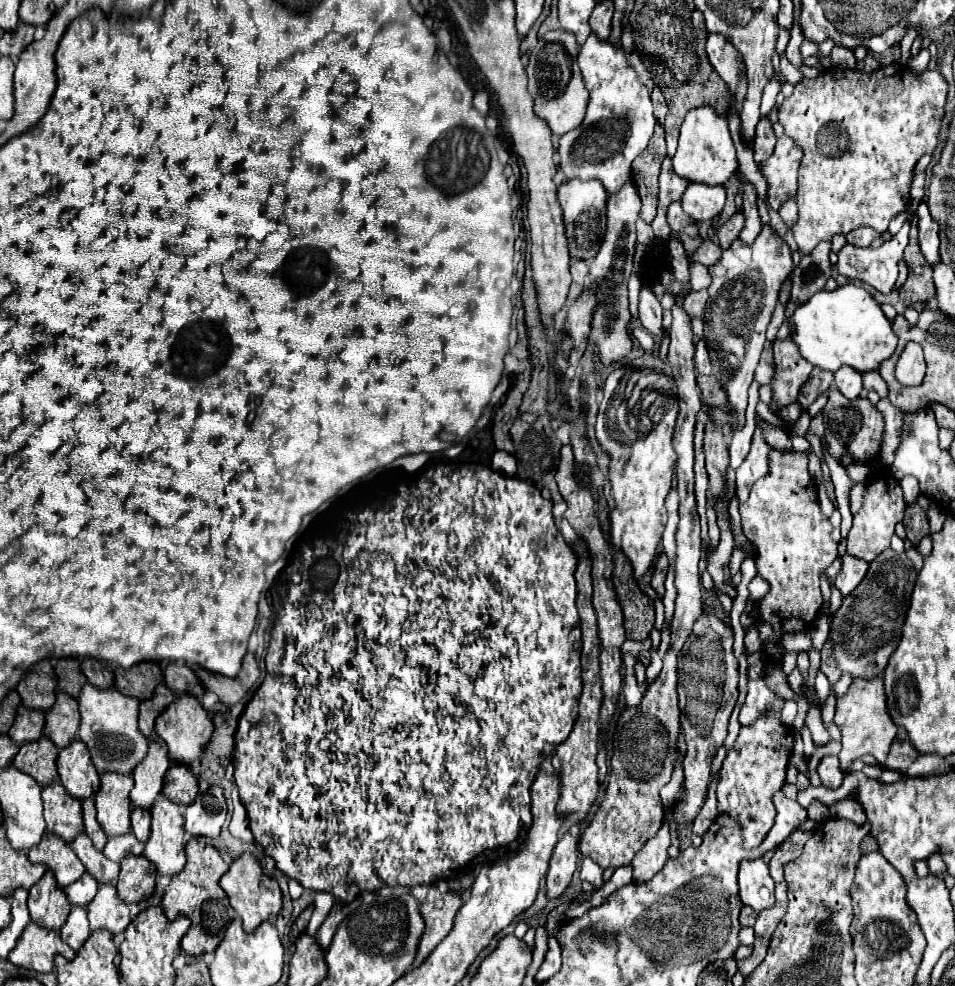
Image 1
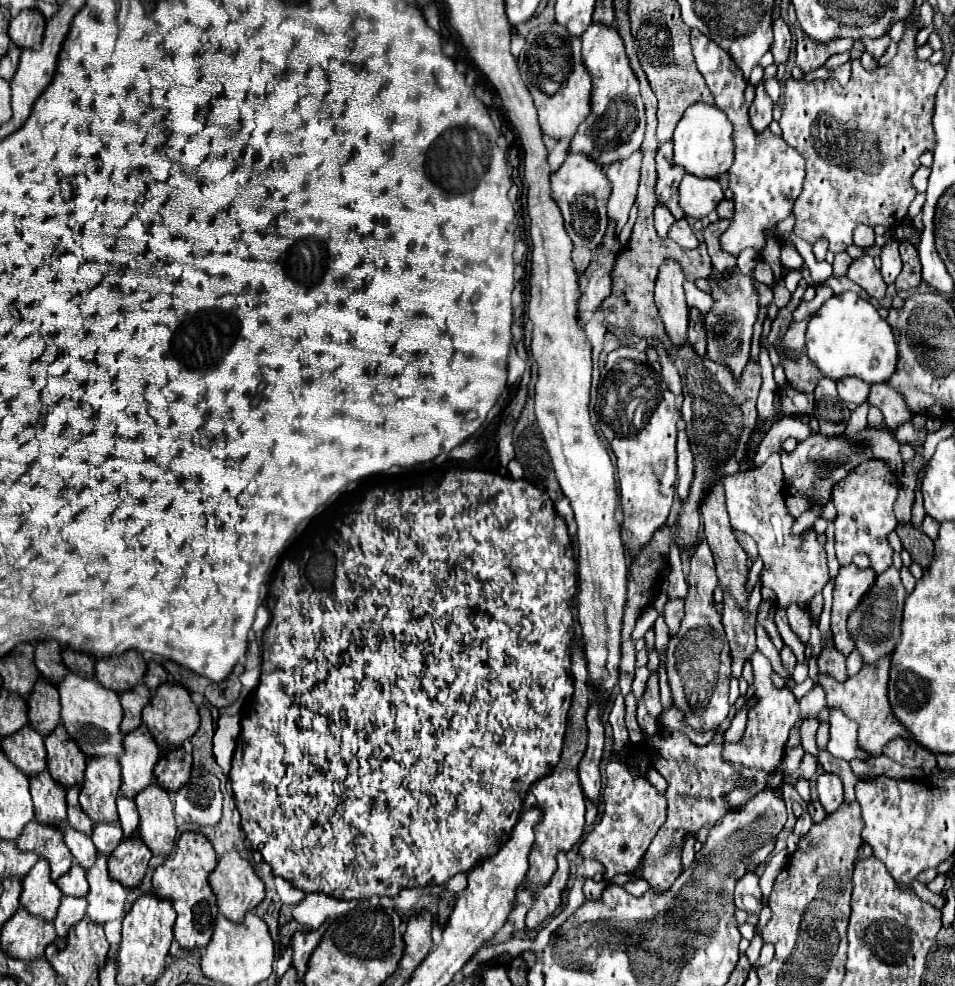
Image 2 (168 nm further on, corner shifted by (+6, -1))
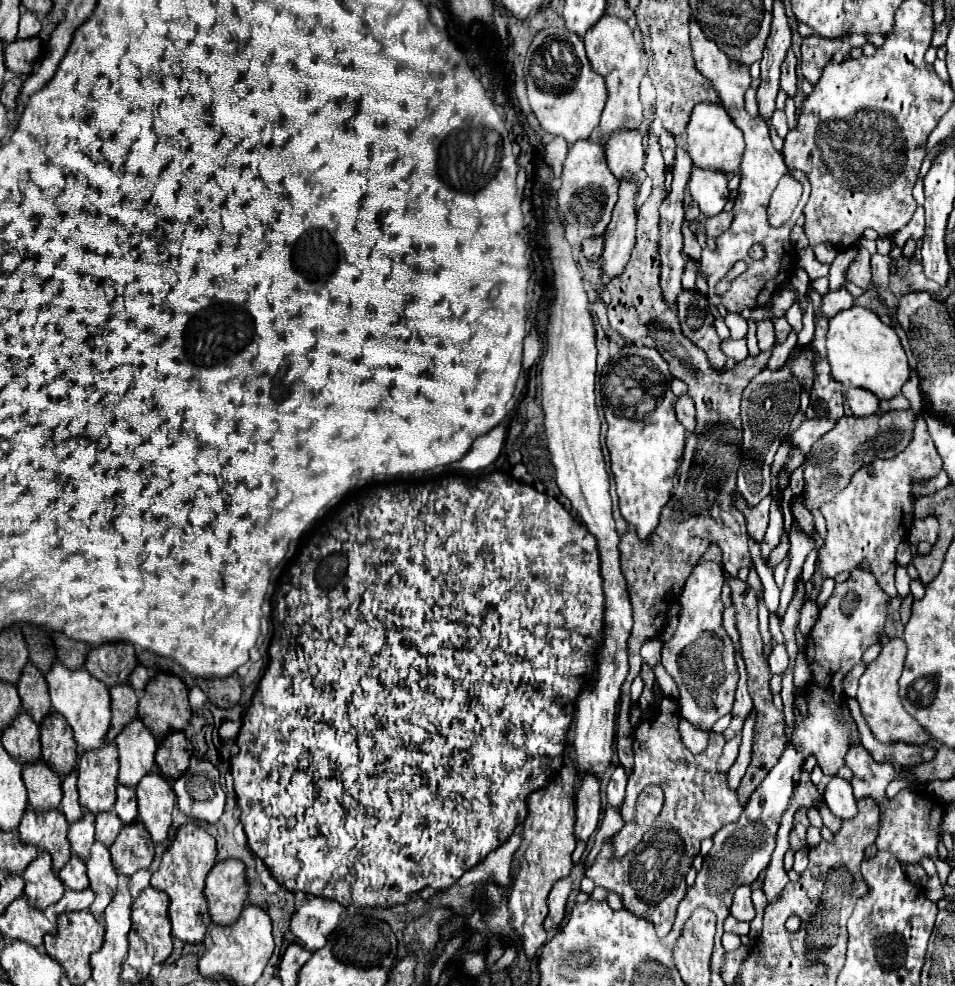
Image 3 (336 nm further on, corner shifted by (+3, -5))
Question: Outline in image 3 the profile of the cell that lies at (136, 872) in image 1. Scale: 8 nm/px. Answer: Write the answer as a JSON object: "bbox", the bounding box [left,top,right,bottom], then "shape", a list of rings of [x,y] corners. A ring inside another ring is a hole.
{"bbox":[110,820,154,876],"shape":[[[140,820],[122,826],[116,842],[110,846],[112,862],[116,872],[122,876],[132,876],[142,868],[150,868],[154,860],[154,844]]]}

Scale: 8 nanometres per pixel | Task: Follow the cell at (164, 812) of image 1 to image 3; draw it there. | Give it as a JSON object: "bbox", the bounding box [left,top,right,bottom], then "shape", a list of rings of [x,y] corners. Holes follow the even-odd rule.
{"bbox":[136,772,176,844],"shape":[[[152,772],[138,782],[136,794],[138,794],[138,818],[144,822],[154,842],[158,844],[164,842],[172,822],[170,814],[176,802],[170,782],[162,778],[160,772]]]}

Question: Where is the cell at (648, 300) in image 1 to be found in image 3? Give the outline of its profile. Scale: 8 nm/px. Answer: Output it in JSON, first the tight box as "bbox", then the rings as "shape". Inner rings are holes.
{"bbox":[676,396,694,436],"shape":[[[682,396],[676,402],[676,418],[678,422],[682,422],[682,426],[686,426],[686,436],[690,436],[694,432],[694,402],[690,396]]]}

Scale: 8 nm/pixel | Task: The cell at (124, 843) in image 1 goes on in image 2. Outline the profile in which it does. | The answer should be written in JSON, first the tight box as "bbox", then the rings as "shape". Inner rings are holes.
{"bbox":[91,824,123,856],"shape":[[[97,824],[91,836],[97,852],[103,856],[109,856],[121,844],[121,838],[123,832],[119,824]]]}

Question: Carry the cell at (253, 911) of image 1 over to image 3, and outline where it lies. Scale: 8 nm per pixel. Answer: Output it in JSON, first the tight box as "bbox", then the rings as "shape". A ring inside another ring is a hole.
{"bbox":[204,858,248,926],"shape":[[[232,858],[216,862],[206,876],[204,896],[214,924],[226,926],[236,922],[248,900],[244,864]]]}

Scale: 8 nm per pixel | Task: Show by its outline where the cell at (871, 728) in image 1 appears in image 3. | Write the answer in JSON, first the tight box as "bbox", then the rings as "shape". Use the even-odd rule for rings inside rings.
{"bbox":[858,638,932,744],"shape":[[[892,638],[888,644],[884,644],[880,656],[872,664],[868,664],[864,676],[860,678],[858,704],[860,704],[862,714],[878,742],[884,742],[884,744],[888,744],[888,742],[928,744],[932,738],[928,738],[928,732],[906,714],[906,710],[900,702],[900,696],[898,696],[898,680],[902,674],[904,658],[906,658],[906,644],[902,638]]]}

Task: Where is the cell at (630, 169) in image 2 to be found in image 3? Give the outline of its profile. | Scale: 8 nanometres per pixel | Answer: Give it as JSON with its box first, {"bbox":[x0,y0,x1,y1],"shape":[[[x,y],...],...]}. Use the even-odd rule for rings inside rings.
{"bbox":[606,130,644,180],"shape":[[[618,130],[612,138],[606,140],[606,162],[608,168],[622,180],[624,174],[636,174],[644,168],[644,146],[642,130]]]}

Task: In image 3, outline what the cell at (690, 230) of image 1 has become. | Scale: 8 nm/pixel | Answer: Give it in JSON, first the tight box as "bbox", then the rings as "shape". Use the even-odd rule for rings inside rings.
{"bbox":[682,226,702,260],"shape":[[[684,226],[684,228],[682,228],[682,234],[684,234],[684,252],[686,252],[688,256],[692,256],[694,260],[700,260],[702,248],[700,248],[694,232],[692,232],[688,226]]]}

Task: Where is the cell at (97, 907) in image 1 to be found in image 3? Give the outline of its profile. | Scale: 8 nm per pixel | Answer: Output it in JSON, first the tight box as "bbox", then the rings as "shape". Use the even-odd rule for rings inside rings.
{"bbox":[86,842,118,920],"shape":[[[94,842],[90,850],[90,858],[86,860],[86,868],[90,878],[90,888],[96,894],[96,900],[92,902],[90,910],[92,914],[96,914],[98,920],[102,920],[104,908],[108,906],[108,902],[112,900],[118,888],[118,874],[110,860],[110,852],[102,842]]]}

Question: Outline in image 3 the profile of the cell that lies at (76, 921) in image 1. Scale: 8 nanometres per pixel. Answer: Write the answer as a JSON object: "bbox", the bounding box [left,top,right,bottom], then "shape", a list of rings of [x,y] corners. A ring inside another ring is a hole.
{"bbox":[54,888,94,914],"shape":[[[90,888],[80,890],[80,892],[66,890],[64,898],[60,898],[60,902],[56,902],[54,908],[56,908],[56,914],[64,914],[64,912],[72,912],[72,910],[88,910],[92,902],[94,902],[94,894]]]}

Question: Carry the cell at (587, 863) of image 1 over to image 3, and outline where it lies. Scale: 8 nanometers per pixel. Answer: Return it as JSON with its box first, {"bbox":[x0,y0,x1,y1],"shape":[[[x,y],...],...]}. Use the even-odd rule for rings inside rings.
{"bbox":[586,698,744,936],"shape":[[[668,698],[658,700],[640,720],[646,722],[640,722],[634,730],[634,768],[628,776],[622,810],[628,812],[630,794],[644,790],[648,784],[656,784],[664,792],[662,812],[632,854],[626,854],[620,862],[612,856],[610,848],[602,848],[586,868],[586,876],[594,880],[596,886],[620,894],[626,910],[654,924],[656,936],[666,936],[674,924],[676,908],[686,894],[684,878],[700,852],[700,842],[712,838],[722,826],[736,822],[744,808],[738,802],[738,792],[730,790],[726,776],[716,770],[720,750],[726,744],[724,736],[710,732],[708,746],[700,754],[692,754],[680,740],[678,704]]]}

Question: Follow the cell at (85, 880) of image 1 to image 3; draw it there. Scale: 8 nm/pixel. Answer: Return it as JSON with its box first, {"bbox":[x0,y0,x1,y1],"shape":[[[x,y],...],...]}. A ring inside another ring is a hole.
{"bbox":[60,854,90,890],"shape":[[[72,854],[68,864],[60,870],[60,880],[70,888],[70,890],[84,890],[90,886],[88,876],[86,876],[86,864],[80,860],[80,856]]]}

